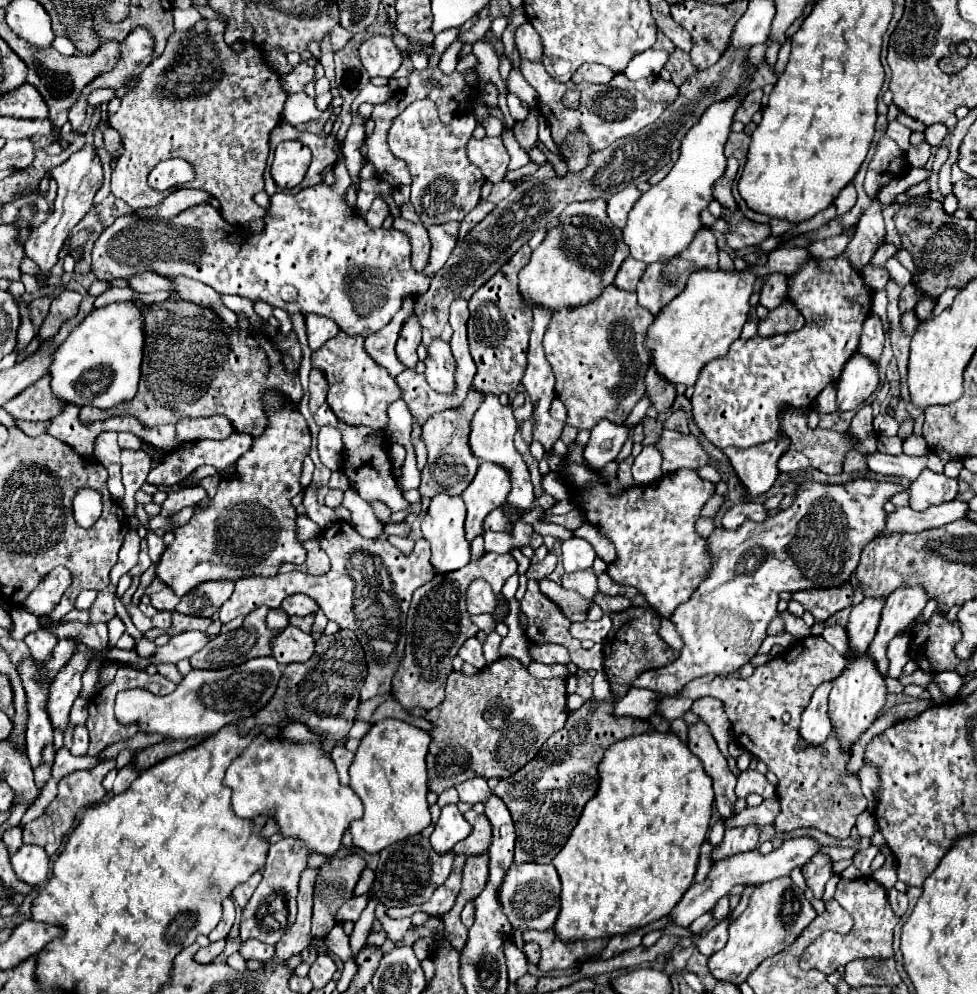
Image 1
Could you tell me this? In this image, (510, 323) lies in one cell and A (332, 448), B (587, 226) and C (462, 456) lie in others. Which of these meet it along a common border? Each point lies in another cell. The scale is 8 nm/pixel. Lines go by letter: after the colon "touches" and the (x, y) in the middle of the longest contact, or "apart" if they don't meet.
A: apart
B: touches (518, 282)
C: touches (477, 390)

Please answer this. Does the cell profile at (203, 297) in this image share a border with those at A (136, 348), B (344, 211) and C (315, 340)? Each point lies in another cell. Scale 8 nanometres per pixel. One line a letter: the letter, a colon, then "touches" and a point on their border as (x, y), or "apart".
A: apart
B: touches (200, 281)
C: apart

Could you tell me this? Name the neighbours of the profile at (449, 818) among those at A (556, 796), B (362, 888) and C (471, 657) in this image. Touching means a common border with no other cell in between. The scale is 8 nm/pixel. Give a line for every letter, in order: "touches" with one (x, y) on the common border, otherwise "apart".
A: apart
B: apart
C: apart

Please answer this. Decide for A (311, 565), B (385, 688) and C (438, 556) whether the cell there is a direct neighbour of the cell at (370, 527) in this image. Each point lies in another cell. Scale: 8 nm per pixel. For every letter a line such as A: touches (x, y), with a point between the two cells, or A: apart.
A: apart
B: touches (361, 533)
C: apart

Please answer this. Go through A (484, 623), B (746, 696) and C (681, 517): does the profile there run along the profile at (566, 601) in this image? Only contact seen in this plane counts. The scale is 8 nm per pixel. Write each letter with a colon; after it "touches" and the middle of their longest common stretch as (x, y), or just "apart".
A: apart
B: apart
C: apart

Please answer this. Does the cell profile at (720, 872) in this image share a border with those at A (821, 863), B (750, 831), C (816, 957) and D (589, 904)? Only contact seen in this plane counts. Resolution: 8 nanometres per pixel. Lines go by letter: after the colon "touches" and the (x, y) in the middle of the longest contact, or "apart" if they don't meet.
A: touches (810, 860)
B: touches (734, 854)
C: apart
D: touches (680, 898)

